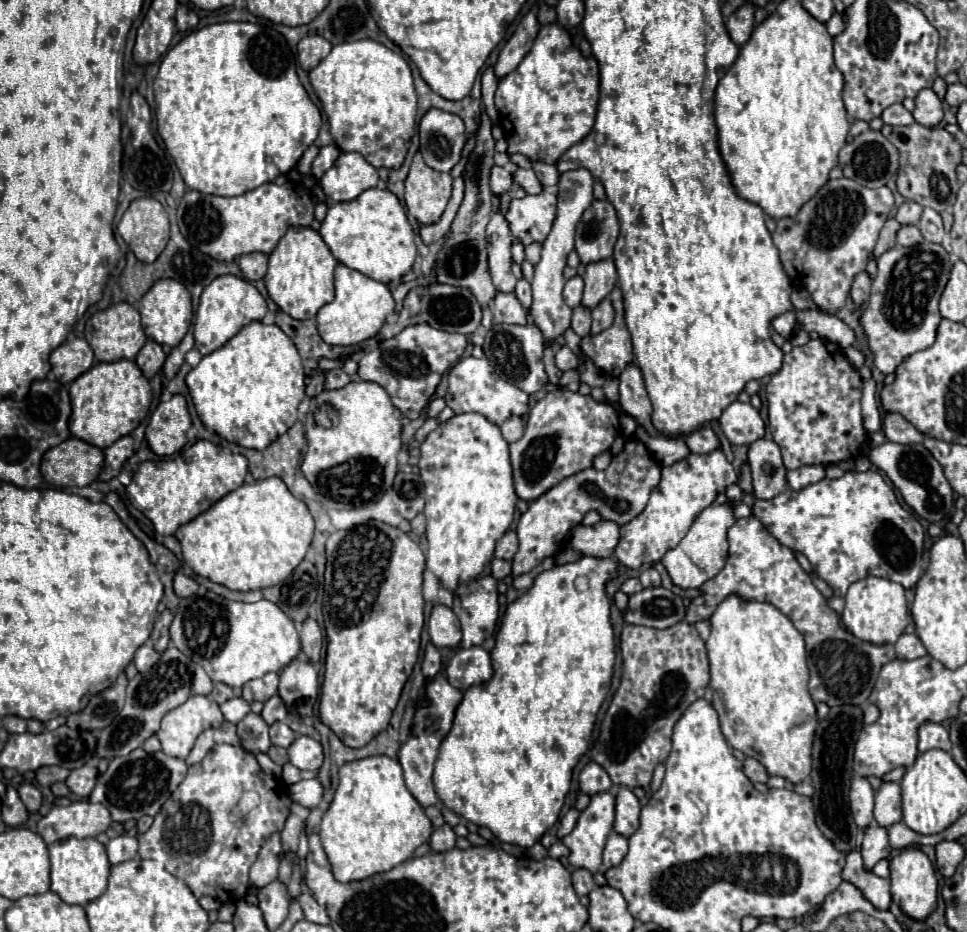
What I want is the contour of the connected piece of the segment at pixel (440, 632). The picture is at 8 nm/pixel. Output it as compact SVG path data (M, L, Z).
M436 604L432 608L430 620L428 620L428 632L432 638L432 644L438 648L458 648L462 640L460 622L456 620L456 614L452 608Z

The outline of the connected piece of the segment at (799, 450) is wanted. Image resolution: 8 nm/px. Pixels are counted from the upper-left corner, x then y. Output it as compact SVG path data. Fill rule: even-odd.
M824 338L810 340L806 346L794 348L790 354L784 354L782 368L772 376L766 386L768 398L768 428L774 442L782 450L784 466L788 470L800 468L804 464L838 464L842 460L856 460L862 452L862 446L868 440L868 434L862 426L860 414L860 396L862 396L862 378L854 366L844 358L838 344Z

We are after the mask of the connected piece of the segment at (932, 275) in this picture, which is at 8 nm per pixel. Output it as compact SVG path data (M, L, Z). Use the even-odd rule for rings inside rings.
M922 242L912 248L894 246L878 258L878 274L872 282L860 324L874 354L874 364L882 374L894 372L910 354L934 344L936 328L942 320L938 300L948 282L950 268L950 254L940 244L932 242Z

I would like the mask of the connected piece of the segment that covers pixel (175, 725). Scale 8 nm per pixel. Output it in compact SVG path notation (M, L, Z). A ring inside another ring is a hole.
M192 696L178 708L164 714L156 736L162 742L164 754L186 758L198 734L206 728L220 726L222 722L224 716L216 702L206 696Z

